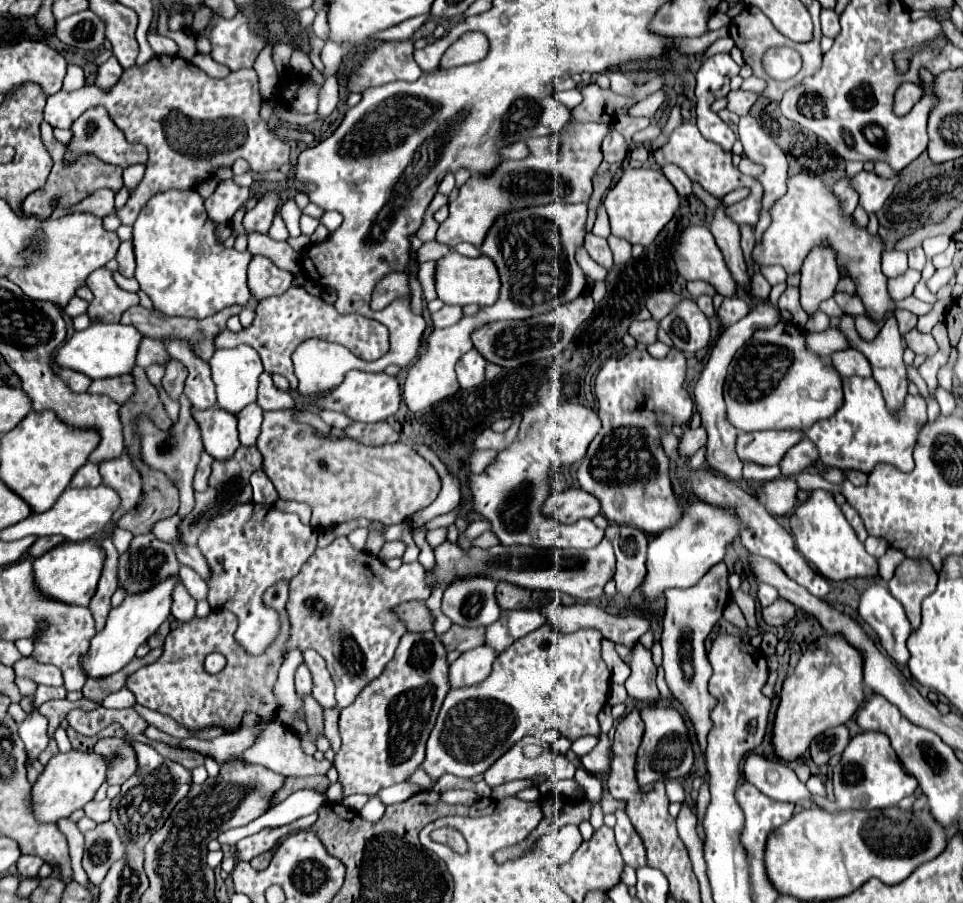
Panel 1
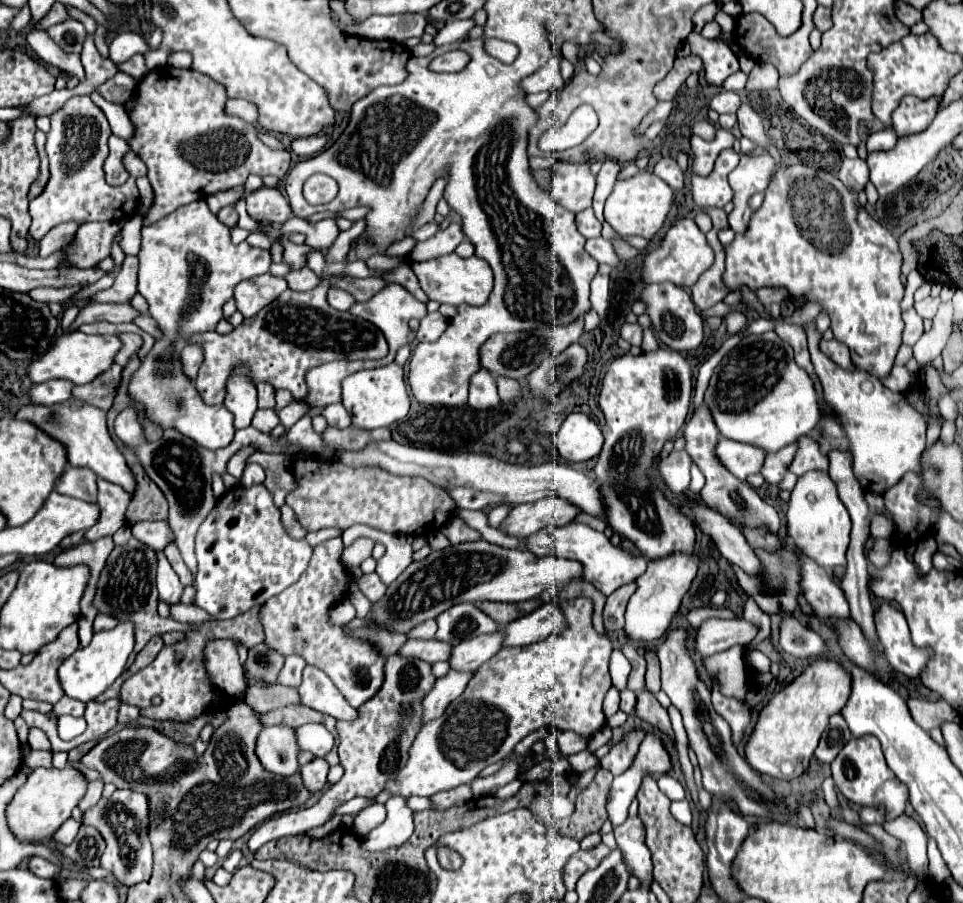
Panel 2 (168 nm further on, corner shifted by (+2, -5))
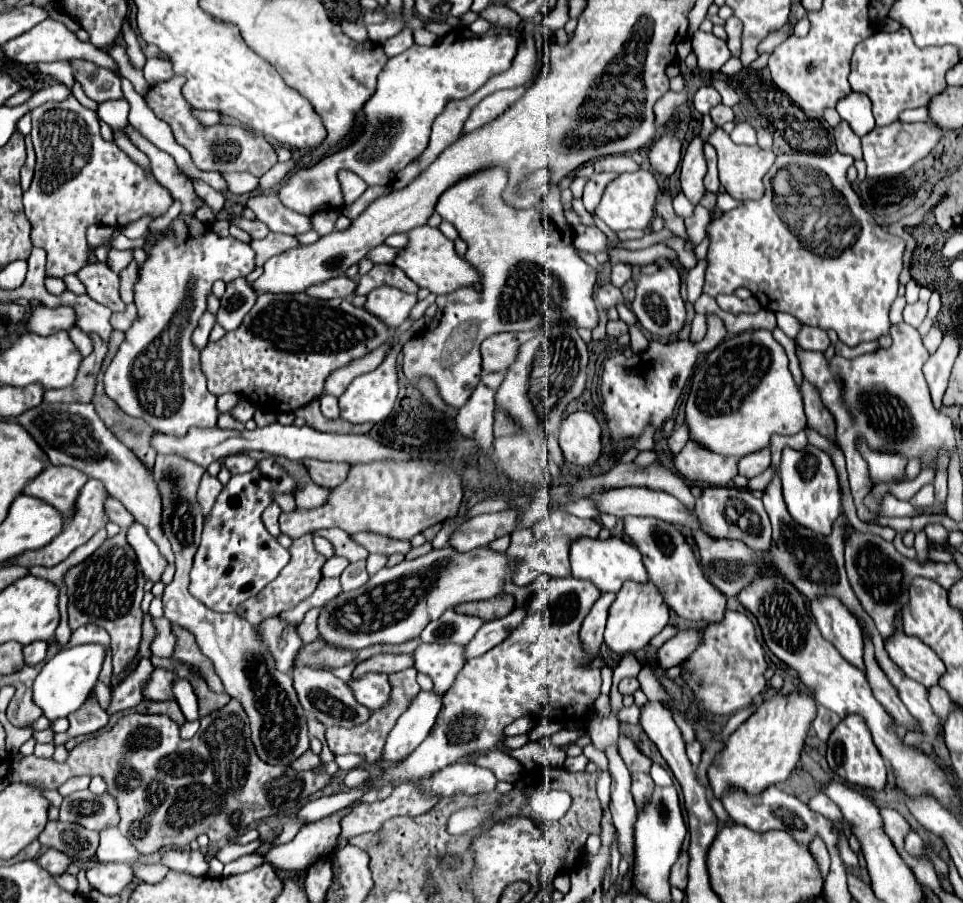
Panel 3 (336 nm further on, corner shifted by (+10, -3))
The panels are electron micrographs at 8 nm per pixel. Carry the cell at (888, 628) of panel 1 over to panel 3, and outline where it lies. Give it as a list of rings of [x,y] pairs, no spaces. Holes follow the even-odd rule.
[[[894,630],[892,636],[884,638],[884,648],[890,660],[912,680],[924,684],[926,688],[938,684],[938,678],[946,670],[942,660],[930,646],[926,646],[916,636],[906,636],[900,630]]]

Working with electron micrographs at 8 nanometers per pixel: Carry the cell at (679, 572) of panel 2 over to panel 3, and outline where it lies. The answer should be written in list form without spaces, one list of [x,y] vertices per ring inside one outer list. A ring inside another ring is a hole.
[[[626,580],[622,590],[618,592],[614,604],[610,606],[604,642],[616,654],[636,652],[636,650],[644,648],[668,624],[668,616],[670,616],[670,608],[664,600],[662,590],[654,582],[640,584],[634,580]]]

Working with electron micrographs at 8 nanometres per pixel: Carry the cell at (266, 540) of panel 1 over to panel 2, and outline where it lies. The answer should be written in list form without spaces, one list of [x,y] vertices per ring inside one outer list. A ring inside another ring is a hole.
[[[264,484],[258,486],[234,486],[226,490],[210,516],[202,522],[196,536],[196,556],[198,556],[198,574],[196,574],[196,604],[204,608],[214,620],[234,618],[258,604],[264,604],[274,594],[280,594],[284,588],[294,584],[302,570],[306,570],[312,546],[302,538],[290,538],[280,522],[280,510],[274,506],[272,494]]]

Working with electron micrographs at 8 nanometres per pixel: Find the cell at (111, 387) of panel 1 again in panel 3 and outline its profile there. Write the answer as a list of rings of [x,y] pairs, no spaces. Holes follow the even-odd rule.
[[[90,336],[94,340],[94,352],[82,360],[74,384],[60,390],[48,390],[44,394],[44,402],[92,402],[96,390],[96,376],[100,372],[108,348],[106,344],[102,344],[102,340],[98,340],[98,336]]]

